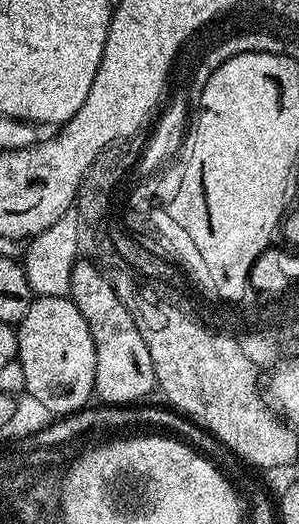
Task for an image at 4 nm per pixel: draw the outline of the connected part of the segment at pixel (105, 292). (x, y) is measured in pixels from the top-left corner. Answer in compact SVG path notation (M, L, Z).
M84 257L79 258L71 269L69 298L74 300L76 309L88 321L96 353L96 373L94 374L94 395L103 404L138 405L150 394L155 394L156 384L152 357L148 357L148 345L136 329L134 312L118 296L117 286L97 267Z

